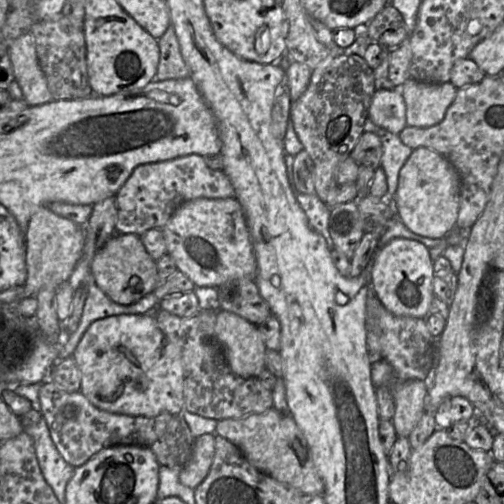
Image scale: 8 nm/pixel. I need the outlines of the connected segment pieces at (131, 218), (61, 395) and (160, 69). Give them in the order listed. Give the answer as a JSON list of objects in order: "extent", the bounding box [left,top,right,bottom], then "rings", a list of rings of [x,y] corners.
[{"extent":[116,154,235,235],"rings":[[[189,154],[141,164],[116,193],[116,232],[141,235],[151,228],[162,228],[184,202],[201,197],[235,197],[234,187],[227,174],[223,170],[211,169],[203,156]]]},{"extent":[37,380,174,468],"rings":[[[50,380],[40,384],[37,408],[47,422],[52,440],[64,460],[78,468],[101,450],[118,445],[150,447],[174,418],[170,413],[154,417],[130,416],[95,407],[80,391],[67,392]]]},{"extent":[153,24,190,81],"rings":[[[172,24],[158,39],[158,45],[160,58],[153,81],[190,77],[190,70],[182,57],[178,38]]]}]

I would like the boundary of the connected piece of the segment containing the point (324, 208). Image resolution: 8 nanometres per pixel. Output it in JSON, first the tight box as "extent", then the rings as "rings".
{"extent":[294,187,335,251],"rings":[[[294,187],[295,197],[305,212],[310,224],[326,239],[330,251],[335,247],[329,232],[329,218],[331,209],[314,193],[301,193]]]}

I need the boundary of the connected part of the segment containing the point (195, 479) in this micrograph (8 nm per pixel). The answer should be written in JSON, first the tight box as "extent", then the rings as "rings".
{"extent":[179,434,215,489],"rings":[[[203,434],[194,439],[191,456],[179,474],[184,486],[196,489],[208,475],[215,452],[214,436]]]}

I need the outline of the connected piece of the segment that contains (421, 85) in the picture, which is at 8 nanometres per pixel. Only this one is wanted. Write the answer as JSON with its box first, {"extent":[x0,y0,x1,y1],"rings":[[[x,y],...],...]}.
{"extent":[400,78,457,127],"rings":[[[409,78],[400,91],[406,104],[407,125],[430,127],[444,119],[457,88],[451,82],[433,83]]]}

